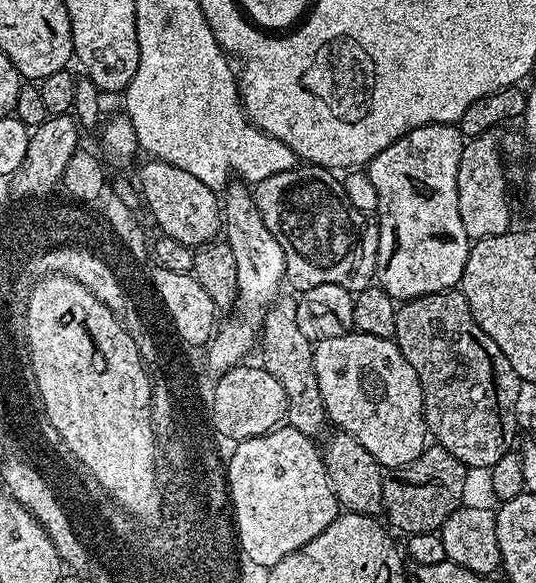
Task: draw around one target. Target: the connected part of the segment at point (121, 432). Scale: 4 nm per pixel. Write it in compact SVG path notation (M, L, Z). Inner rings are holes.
M49 275L40 279L38 284L31 291L31 297L28 298L28 346L30 347L30 370L35 380L37 396L42 400L43 409L46 411L47 418L52 426L56 428L57 434L67 444L69 450L76 459L86 468L91 476L97 480L99 486L107 493L116 505L125 509L131 517L150 516L158 507L164 504L164 496L160 491L159 483L159 465L156 461L159 459L158 449L155 445L155 434L152 420L152 408L150 404L151 394L151 373L147 365L142 364L143 353L140 351L140 344L137 339L134 340L126 333L127 325L118 321L119 317L103 302L97 301L92 293L85 289L78 281L70 277L59 275Z

